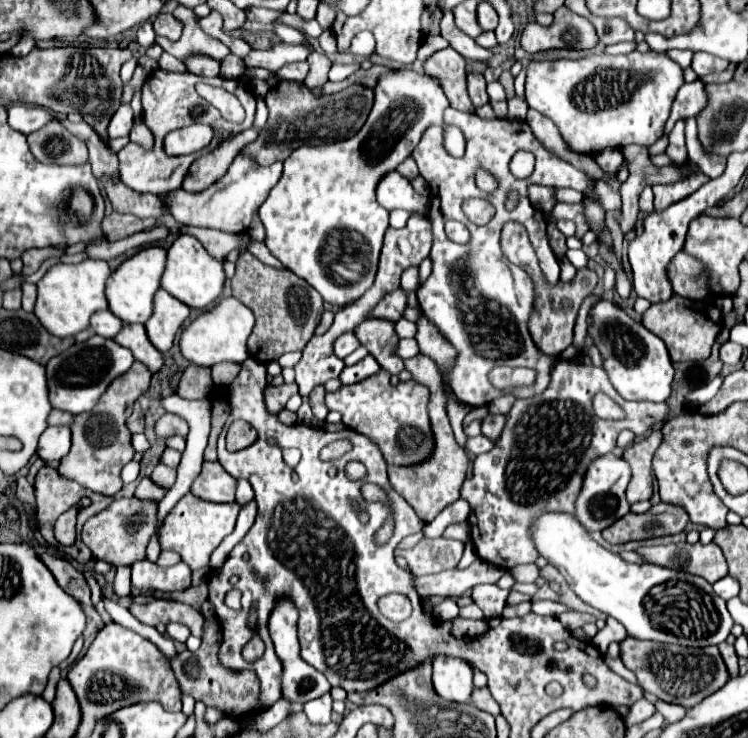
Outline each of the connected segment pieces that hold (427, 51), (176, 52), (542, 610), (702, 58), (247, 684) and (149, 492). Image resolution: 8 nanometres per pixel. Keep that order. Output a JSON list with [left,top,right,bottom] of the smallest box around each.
[[419,35,449,60],[155,6,231,62],[531,587,571,616],[691,52,729,78],[171,616,259,718],[135,476,167,502]]

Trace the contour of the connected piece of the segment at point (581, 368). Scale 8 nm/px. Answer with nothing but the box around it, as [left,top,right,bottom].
[461,360,671,570]

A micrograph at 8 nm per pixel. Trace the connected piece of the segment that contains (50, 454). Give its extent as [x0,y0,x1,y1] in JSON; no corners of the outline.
[37,426,71,462]

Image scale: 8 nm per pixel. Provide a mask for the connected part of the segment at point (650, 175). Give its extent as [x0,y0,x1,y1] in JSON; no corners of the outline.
[621,146,699,234]

